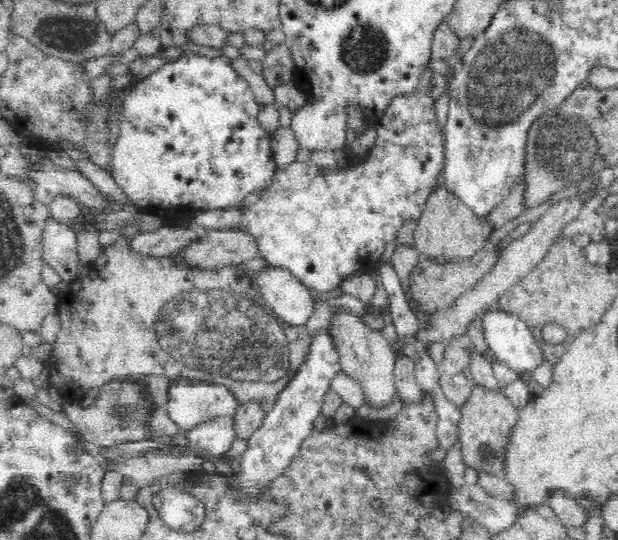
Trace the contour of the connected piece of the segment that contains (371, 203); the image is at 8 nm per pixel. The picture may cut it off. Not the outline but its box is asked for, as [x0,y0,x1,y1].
[193,83,445,292]

